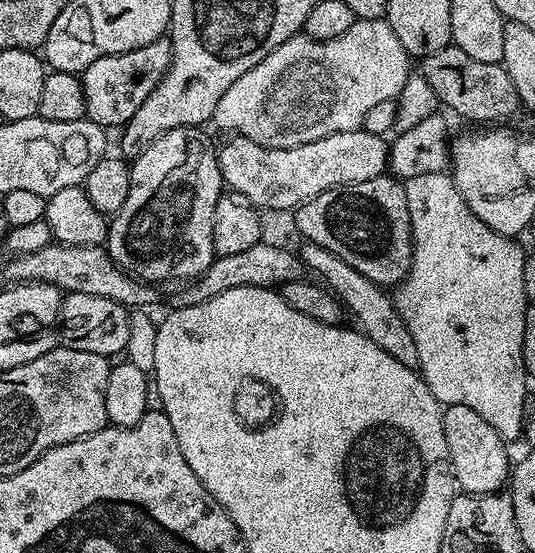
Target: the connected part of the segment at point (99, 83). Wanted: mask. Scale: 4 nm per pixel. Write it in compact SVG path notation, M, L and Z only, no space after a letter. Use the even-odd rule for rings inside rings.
M167 38L150 41L142 49L134 49L117 55L98 57L82 73L84 96L86 97L87 118L94 120L97 127L105 129L123 128L124 124L138 113L142 101L154 93L172 64L172 45Z

